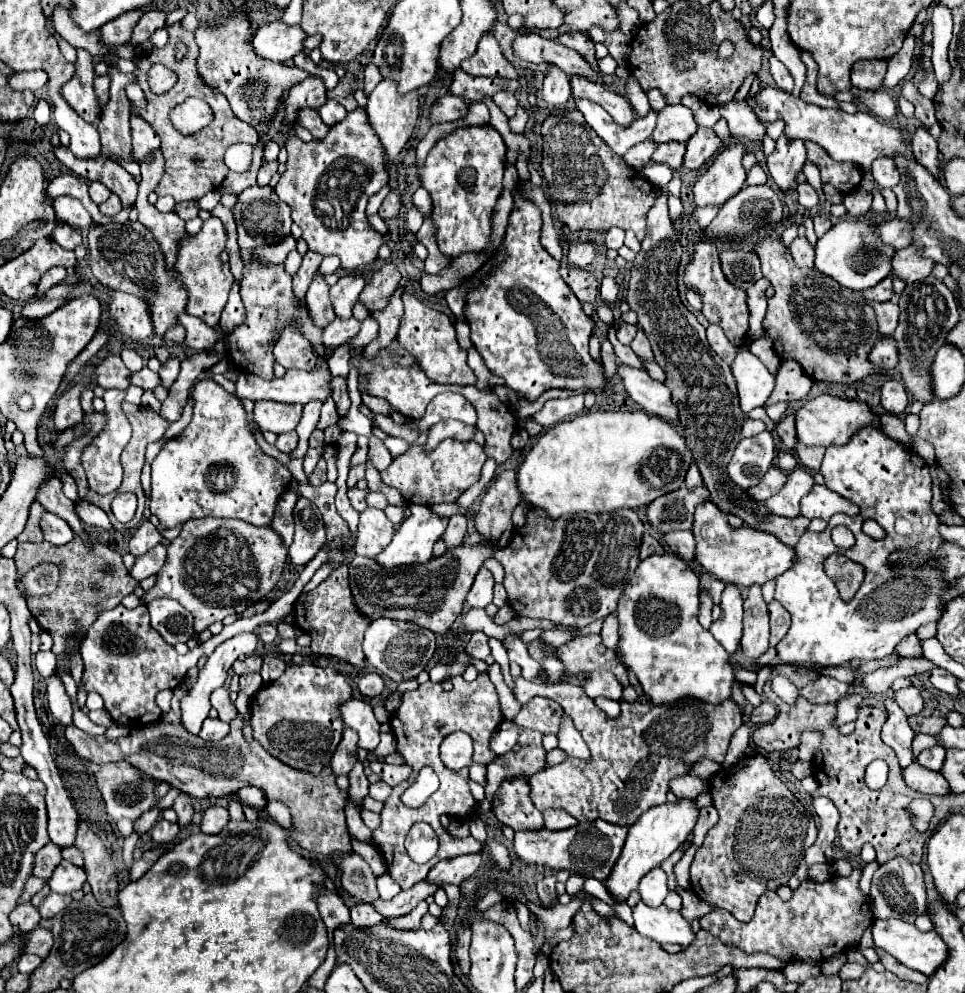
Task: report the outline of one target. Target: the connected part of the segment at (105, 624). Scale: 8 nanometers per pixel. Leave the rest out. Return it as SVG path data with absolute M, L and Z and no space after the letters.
M122 605L102 611L90 625L86 639L80 645L84 659L84 685L88 691L98 691L104 699L104 709L114 723L120 725L148 725L160 719L162 711L154 697L162 689L172 689L182 683L188 669L196 667L202 649L194 647L186 655L178 655L176 649L154 631L148 623L146 605L126 609Z

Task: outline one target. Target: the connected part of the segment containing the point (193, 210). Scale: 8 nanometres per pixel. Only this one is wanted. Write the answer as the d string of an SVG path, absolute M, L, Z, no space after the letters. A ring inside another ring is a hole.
M186 202L177 203L175 206L175 212L184 221L188 221L190 219L198 217L199 211L200 211L199 206L197 205L197 203L194 202L187 205Z

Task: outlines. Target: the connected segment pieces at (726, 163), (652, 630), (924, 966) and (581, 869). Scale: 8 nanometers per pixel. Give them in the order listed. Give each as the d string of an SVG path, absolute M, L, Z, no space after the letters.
M730 143L714 157L714 163L694 185L694 201L698 207L722 205L744 187L746 171L742 157L746 153L744 143Z
M650 555L640 561L628 587L620 595L616 617L620 621L620 663L634 671L642 691L658 705L682 697L718 703L732 693L734 673L730 655L710 631L698 623L698 575L676 555Z
M876 919L874 929L872 929L872 937L874 937L876 947L880 947L886 953L890 953L892 957L896 957L902 965L906 965L906 967L910 967L914 971L920 971L920 973L924 973L928 977L938 967L942 967L946 957L948 957L948 947L946 947L944 939L936 931L922 933L914 925L904 923L902 919Z
M586 821L564 831L548 831L546 827L540 831L516 831L514 847L516 847L516 855L526 863L548 865L554 871L566 869L576 875L594 877L602 881L612 871L620 855L620 847L624 847L626 835L628 835L628 827L610 825L606 821Z

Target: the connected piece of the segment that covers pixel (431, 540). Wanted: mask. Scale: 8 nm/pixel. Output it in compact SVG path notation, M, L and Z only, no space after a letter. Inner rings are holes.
M410 505L410 515L402 521L392 543L376 557L376 561L386 569L428 561L434 543L442 537L446 525L448 517L434 513L432 507Z

